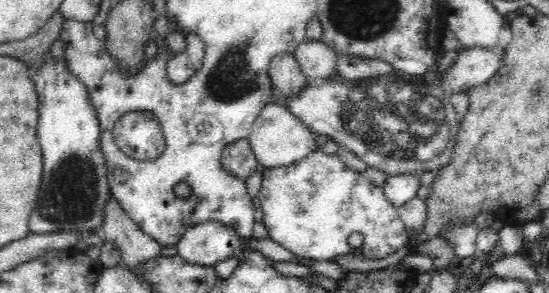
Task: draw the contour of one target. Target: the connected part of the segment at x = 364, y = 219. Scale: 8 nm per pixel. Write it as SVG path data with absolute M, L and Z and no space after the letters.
M317 149L305 159L289 167L265 168L261 172L261 189L258 198L262 207L262 222L268 236L299 258L331 260L335 255L345 258L352 251L349 237L361 233L363 255L371 260L387 257L405 246L408 231L396 207L387 201L381 186L375 186L364 174L348 167L338 155L326 155Z

